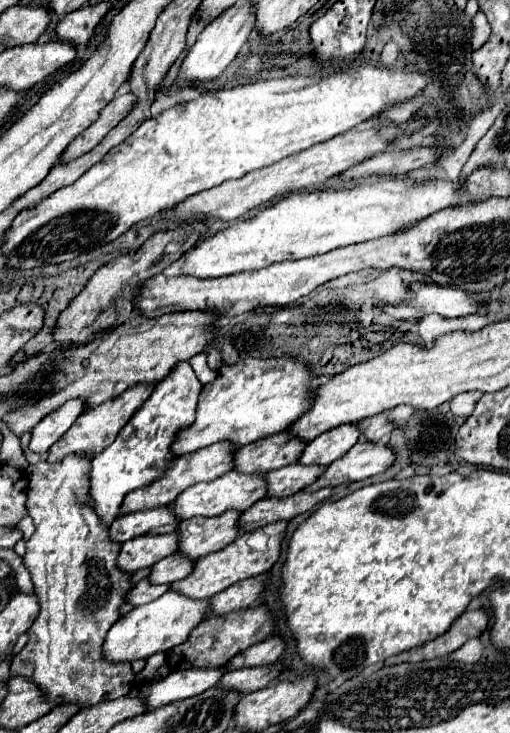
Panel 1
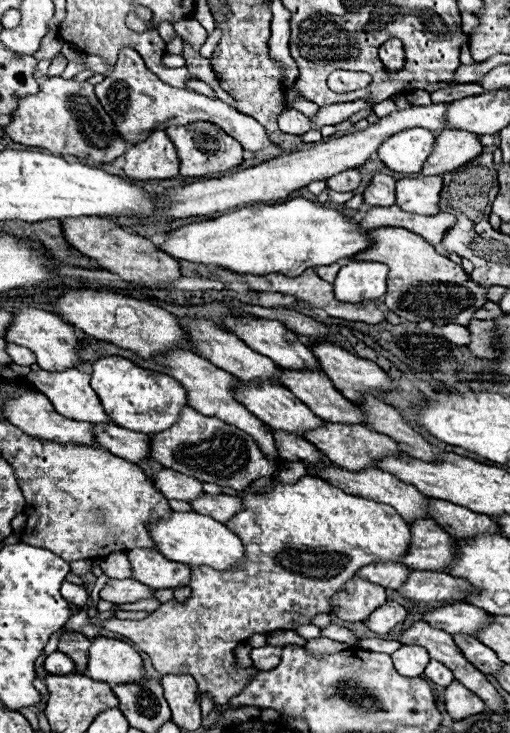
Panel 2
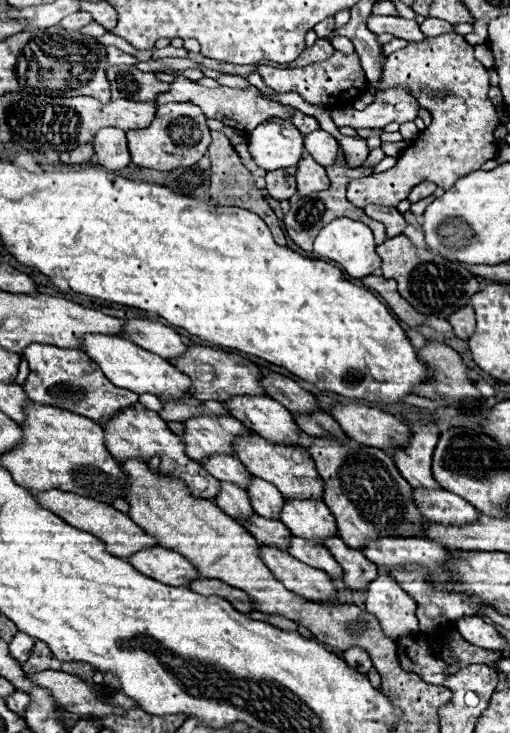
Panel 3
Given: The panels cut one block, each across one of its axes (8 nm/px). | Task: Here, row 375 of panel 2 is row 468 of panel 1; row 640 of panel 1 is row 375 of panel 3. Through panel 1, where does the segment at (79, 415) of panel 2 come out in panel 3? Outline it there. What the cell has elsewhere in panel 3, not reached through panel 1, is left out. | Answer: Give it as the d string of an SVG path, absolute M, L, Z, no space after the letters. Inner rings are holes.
M30 344L26 346L22 358L28 362L30 368L30 374L22 388L34 402L52 404L98 422L108 420L110 414L138 402L136 392L114 386L82 350L60 350L58 346Z

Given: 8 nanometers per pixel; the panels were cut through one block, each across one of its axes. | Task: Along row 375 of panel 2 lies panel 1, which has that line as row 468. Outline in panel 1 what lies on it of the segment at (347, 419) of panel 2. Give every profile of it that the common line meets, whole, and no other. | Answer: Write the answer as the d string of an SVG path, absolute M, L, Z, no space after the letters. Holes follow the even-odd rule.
M292 464L284 466L280 470L272 470L266 474L266 496L268 498L284 498L300 492L304 486L312 484L326 466L302 466L302 464Z

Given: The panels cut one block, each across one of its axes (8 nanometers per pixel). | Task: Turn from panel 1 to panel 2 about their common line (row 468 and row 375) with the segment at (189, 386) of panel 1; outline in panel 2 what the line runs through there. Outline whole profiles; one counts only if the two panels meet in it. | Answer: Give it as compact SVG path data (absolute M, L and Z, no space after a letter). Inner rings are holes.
M104 356L92 364L92 388L96 390L108 418L126 430L156 434L176 424L178 412L186 406L186 390L170 376L136 366L122 356Z

